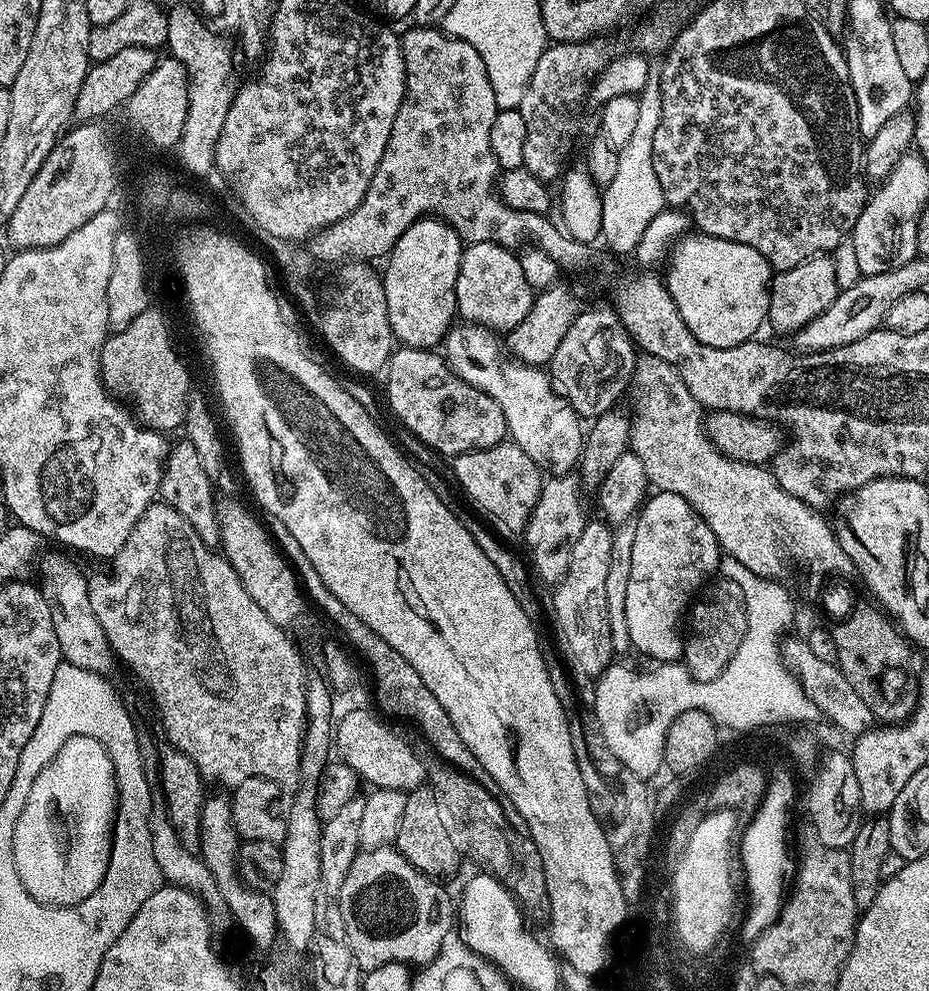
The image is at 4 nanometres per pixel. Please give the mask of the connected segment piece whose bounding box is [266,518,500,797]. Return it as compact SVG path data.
M269 519L266 527L273 541L284 553L288 563L298 573L299 583L302 585L307 599L313 605L320 604L321 610L336 623L337 630L348 639L347 647L361 661L364 659L368 663L368 668L372 671L372 684L376 687L377 706L375 705L375 707L381 713L389 712L392 716L413 720L420 727L421 734L428 739L429 746L441 756L440 760L445 765L460 769L461 772L480 783L482 787L487 788L490 795L499 797L500 788L494 782L494 778L490 778L490 774L486 774L482 762L478 762L478 758L474 758L470 746L466 746L466 742L462 742L462 734L458 734L458 730L454 730L454 722L450 722L450 714L446 714L446 710L442 710L442 702L438 702L438 698L434 698L434 694L430 694L426 682L422 682L422 678L418 678L418 670L414 670L414 666L410 666L410 662L406 662L406 658L402 658L402 654L398 654L398 650L394 650L394 646L390 646L383 638L378 638L378 634L374 634L374 630L370 630L370 626L366 626L366 622L362 622L362 618L358 618L358 614L346 610L346 606L342 606L342 602L338 602L338 598L334 598L330 586L326 586L326 582L322 582L318 570L314 570L314 562L310 562L310 558L306 558L306 550L302 550L302 545L294 539L294 534L290 534L290 529L280 519Z

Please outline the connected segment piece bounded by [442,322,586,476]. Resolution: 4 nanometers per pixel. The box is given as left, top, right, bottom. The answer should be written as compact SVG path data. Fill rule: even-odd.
M467 322L449 328L442 341L442 355L454 375L490 394L502 406L511 443L526 450L540 469L554 476L567 476L579 465L586 435L585 429L580 429L581 417L576 415L567 395L556 393L557 385L543 367L517 360L492 329Z

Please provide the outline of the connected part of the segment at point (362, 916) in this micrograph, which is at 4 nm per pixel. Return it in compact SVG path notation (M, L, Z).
M394 846L387 848L370 848L360 851L354 858L354 862L350 866L350 874L346 874L346 882L342 882L342 894L340 895L340 905L342 906L342 922L346 922L346 934L350 938L350 946L354 950L354 958L356 965L365 973L370 973L375 968L381 968L387 964L406 964L409 966L427 966L440 952L442 946L442 938L446 938L446 934L453 931L454 928L454 896L443 888L439 879L431 876L425 876L423 872L418 871L412 863L406 859L399 850Z

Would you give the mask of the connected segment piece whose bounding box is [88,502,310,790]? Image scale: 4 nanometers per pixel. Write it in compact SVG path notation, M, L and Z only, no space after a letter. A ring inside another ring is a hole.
M154 502L138 518L134 530L130 532L130 538L118 550L118 554L111 557L112 577L109 580L92 580L88 585L88 597L90 598L90 610L94 610L94 617L101 623L105 638L108 639L111 651L115 657L119 658L128 666L129 670L144 680L148 687L148 692L152 695L152 700L156 703L156 708L160 711L160 720L164 723L164 728L168 731L168 740L173 749L182 754L186 754L198 766L200 775L205 781L217 780L220 784L235 786L246 782L246 778L270 778L270 782L278 782L278 786L295 790L300 787L302 777L300 766L304 758L304 727L308 724L306 714L306 690L310 673L304 665L304 656L296 649L296 644L291 635L285 632L270 618L266 618L266 610L246 594L246 586L238 578L234 566L225 560L219 551L208 548L198 538L198 530L178 514L169 504Z

